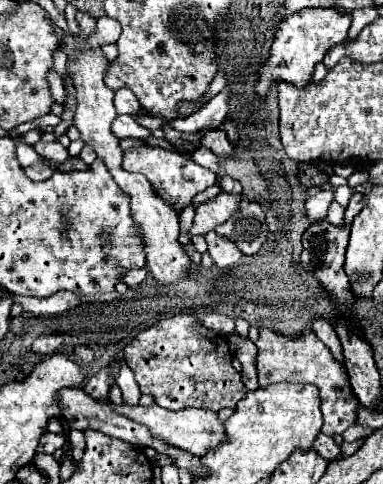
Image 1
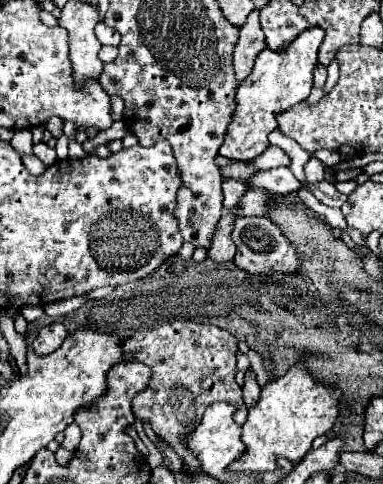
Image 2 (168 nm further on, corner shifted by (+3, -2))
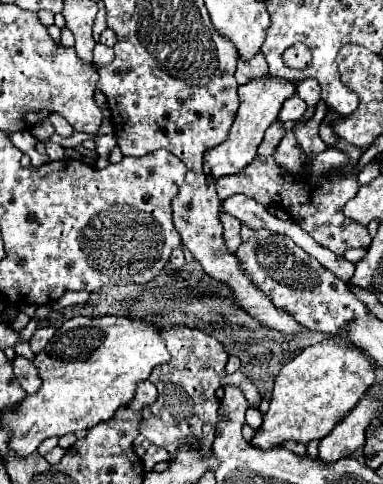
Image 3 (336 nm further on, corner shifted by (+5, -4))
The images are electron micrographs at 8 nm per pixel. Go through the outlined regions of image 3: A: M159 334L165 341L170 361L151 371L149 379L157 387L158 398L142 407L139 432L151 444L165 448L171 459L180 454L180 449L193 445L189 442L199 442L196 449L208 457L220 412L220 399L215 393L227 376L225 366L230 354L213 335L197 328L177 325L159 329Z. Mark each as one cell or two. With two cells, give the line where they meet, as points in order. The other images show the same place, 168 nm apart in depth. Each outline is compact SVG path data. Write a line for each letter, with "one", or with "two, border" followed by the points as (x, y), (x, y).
A: one

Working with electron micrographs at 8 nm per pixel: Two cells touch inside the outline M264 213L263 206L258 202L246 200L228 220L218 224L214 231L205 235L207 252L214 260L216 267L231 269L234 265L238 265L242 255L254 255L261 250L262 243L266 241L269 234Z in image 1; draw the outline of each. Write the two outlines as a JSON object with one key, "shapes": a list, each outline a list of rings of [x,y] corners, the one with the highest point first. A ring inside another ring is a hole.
{"shapes":[[[[246,200],[228,220],[218,224],[214,232],[232,240],[243,255],[254,255],[269,234],[264,213],[258,202]]],[[[211,231],[205,235],[207,252],[214,260],[215,266],[220,269],[231,269],[234,265],[238,265],[242,259],[242,252],[238,246],[227,238],[219,236],[216,232]]]]}

